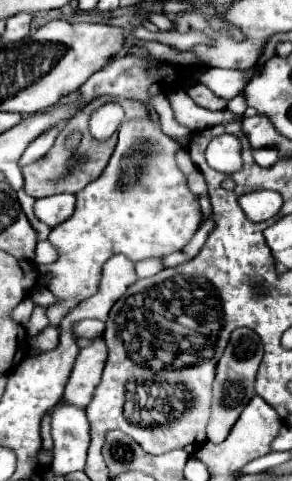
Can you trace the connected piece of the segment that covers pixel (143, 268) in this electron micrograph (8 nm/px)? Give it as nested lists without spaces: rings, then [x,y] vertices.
[[[146,259],[146,261],[136,263],[136,275],[138,275],[138,279],[152,277],[152,275],[156,275],[160,269],[162,269],[162,259]]]

